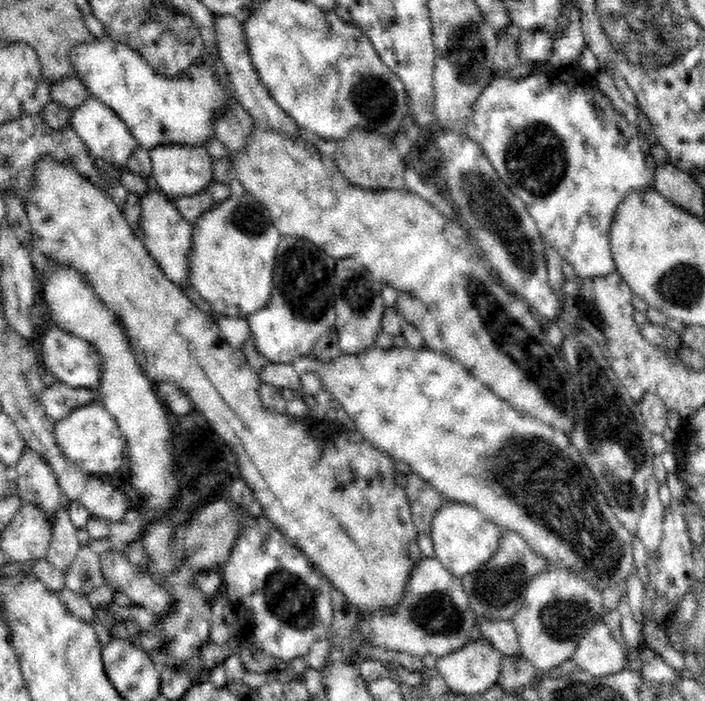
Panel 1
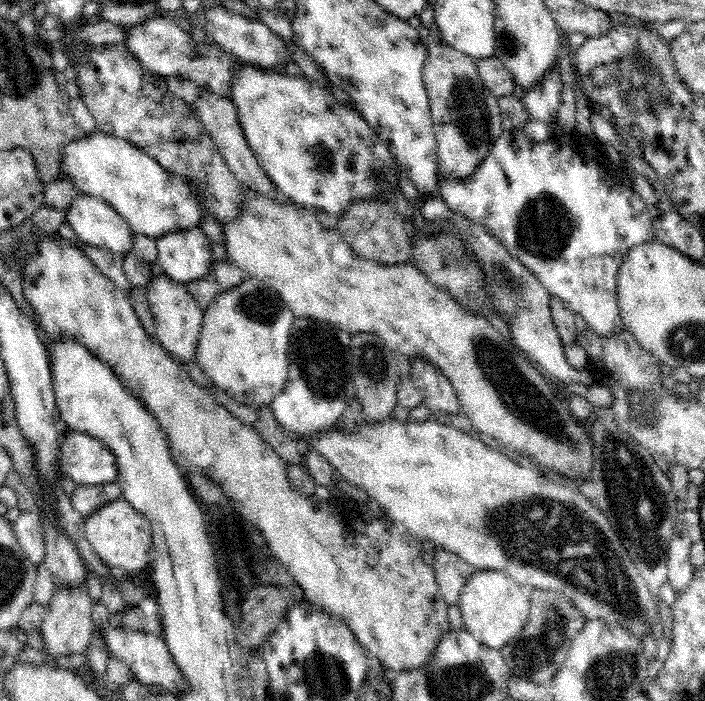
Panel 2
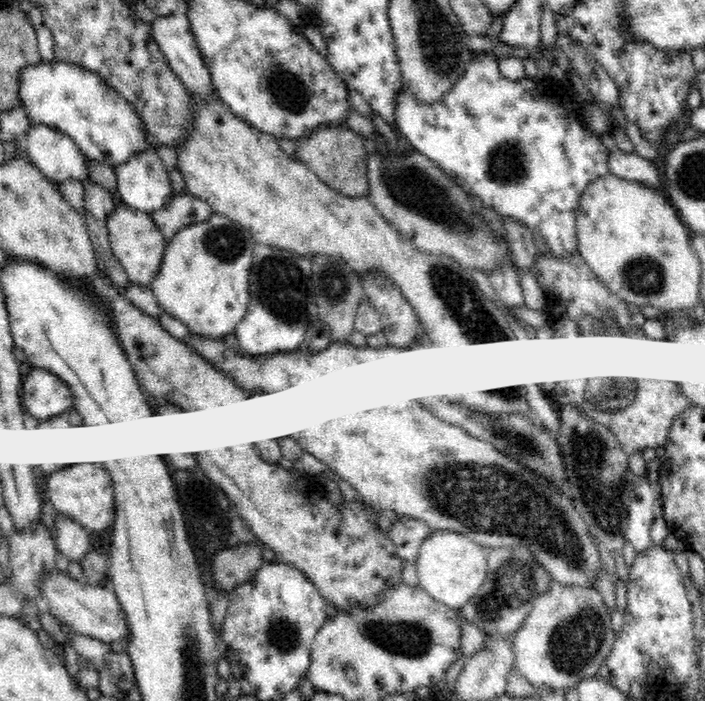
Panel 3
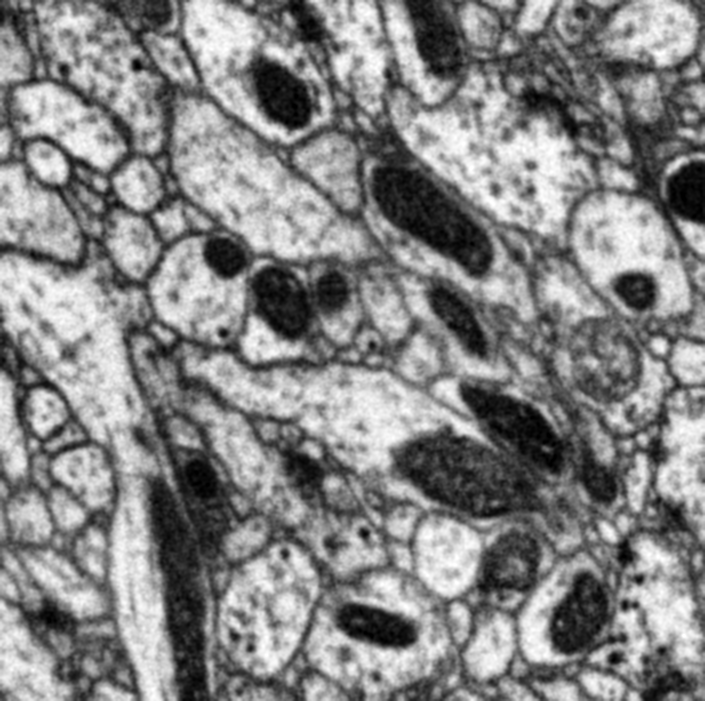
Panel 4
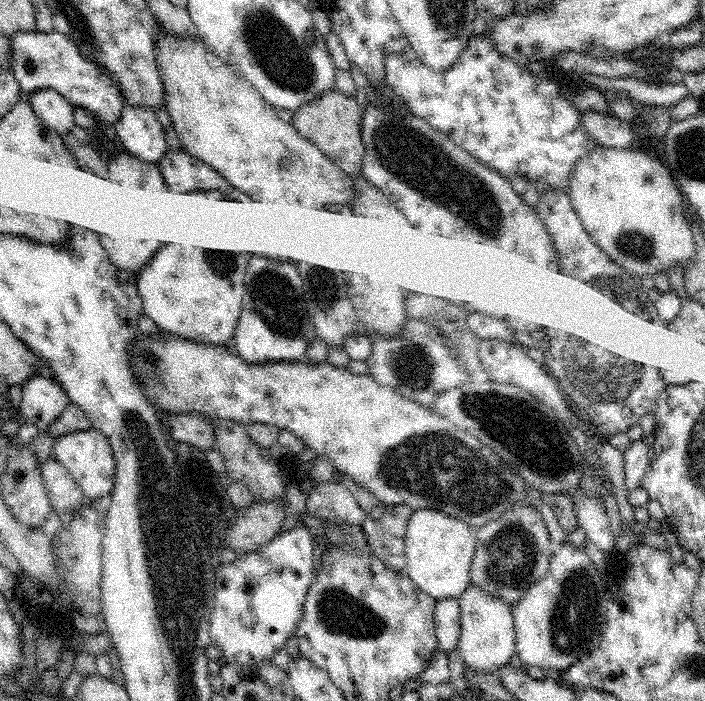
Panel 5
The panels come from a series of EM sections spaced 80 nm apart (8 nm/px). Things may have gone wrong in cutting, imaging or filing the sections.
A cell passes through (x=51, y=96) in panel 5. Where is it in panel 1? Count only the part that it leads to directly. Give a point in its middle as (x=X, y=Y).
(x=103, y=131)

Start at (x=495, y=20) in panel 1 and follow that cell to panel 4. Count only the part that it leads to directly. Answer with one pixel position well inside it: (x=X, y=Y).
(x=482, y=29)

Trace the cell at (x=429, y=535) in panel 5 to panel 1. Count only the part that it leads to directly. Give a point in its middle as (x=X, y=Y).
(x=463, y=539)

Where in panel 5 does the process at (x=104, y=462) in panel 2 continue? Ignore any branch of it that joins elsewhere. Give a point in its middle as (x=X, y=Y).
(x=43, y=401)

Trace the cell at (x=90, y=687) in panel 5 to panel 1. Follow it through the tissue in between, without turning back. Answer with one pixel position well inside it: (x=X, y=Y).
(x=130, y=671)

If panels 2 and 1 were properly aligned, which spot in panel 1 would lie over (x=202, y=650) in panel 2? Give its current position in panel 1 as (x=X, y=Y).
(x=166, y=558)

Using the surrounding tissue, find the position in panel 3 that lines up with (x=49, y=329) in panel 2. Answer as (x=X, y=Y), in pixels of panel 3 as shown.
(x=15, y=269)

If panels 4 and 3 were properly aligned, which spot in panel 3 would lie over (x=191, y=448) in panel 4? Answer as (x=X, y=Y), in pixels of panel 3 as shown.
(x=193, y=467)

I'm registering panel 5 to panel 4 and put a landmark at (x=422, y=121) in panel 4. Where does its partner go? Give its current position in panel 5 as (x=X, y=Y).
(x=430, y=92)

